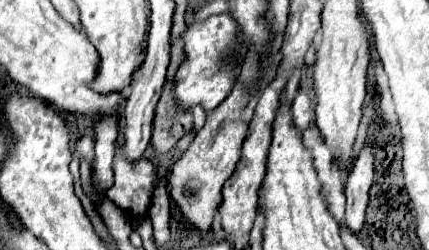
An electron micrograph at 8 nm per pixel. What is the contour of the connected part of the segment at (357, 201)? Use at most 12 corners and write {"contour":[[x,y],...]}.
{"contour":[[365,143],[349,169],[345,223],[363,227],[371,185],[373,145]]}

